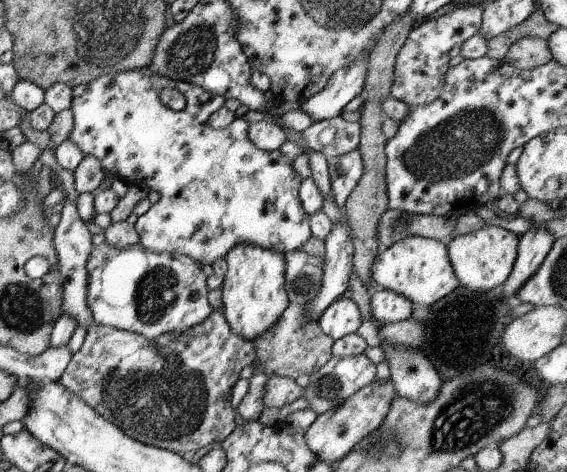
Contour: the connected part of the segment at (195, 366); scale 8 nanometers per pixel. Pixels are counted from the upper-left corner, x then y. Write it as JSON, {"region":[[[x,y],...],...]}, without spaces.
{"region":[[[211,310],[203,323],[181,333],[163,333],[151,341],[138,333],[93,324],[79,350],[69,358],[58,382],[127,436],[173,453],[185,453],[211,443],[220,444],[235,429],[231,390],[239,371],[252,365],[255,359],[252,342],[231,333],[220,310]]]}

